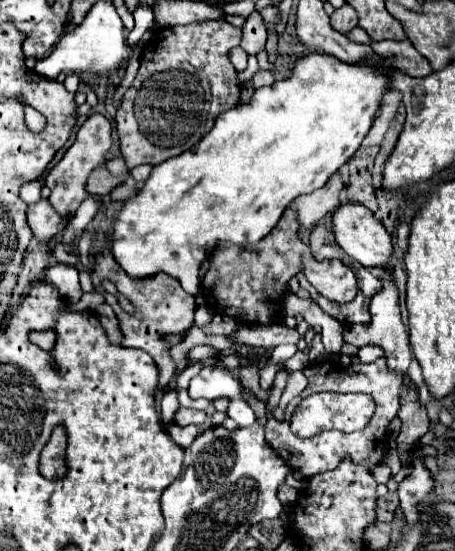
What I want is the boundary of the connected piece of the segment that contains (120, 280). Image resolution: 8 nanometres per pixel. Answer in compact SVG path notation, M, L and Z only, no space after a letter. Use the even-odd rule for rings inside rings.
M98 255L96 257L96 265L94 265L94 271L92 271L92 281L96 285L96 291L100 293L106 293L104 287L102 287L102 281L108 279L116 285L116 289L126 295L130 299L130 303L136 307L136 311L132 315L124 313L120 307L114 307L116 311L116 317L118 317L118 323L120 323L120 331L122 331L122 345L124 347L136 347L136 349L144 349L146 353L152 355L152 359L156 361L156 367L158 367L158 381L162 383L168 383L174 373L176 373L176 363L172 361L170 357L170 351L168 351L168 345L164 341L160 341L162 337L166 335L172 335L172 333L180 333L180 331L186 331L192 327L194 323L194 311L196 311L196 303L194 303L194 297L188 295L178 279L166 275L166 273L158 273L154 277L148 277L148 279L130 279L120 267L118 263L112 259L112 255Z

